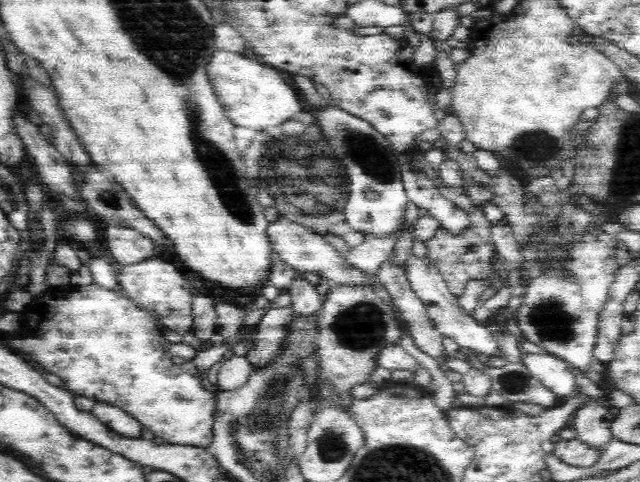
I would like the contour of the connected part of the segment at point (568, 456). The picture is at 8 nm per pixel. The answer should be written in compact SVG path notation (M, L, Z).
M575 438L571 440L560 439L554 443L551 452L569 466L593 466L600 460L603 450L604 448L601 446L588 446L588 443Z

